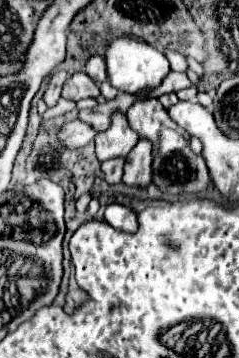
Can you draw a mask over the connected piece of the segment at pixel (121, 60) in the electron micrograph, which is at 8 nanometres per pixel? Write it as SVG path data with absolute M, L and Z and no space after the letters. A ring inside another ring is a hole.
M119 37L105 45L103 59L107 63L107 79L109 83L125 93L137 93L141 89L153 89L161 83L161 79L169 73L169 61L167 57L147 45L145 41L133 39L133 37Z

